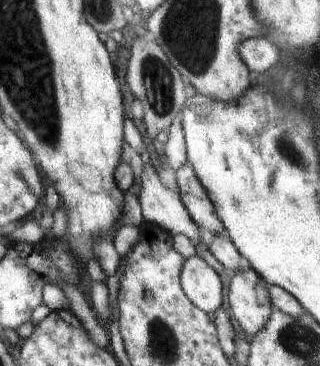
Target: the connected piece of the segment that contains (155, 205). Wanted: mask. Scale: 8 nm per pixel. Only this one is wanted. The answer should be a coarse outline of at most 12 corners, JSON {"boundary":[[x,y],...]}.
{"boundary":[[144,164],[138,200],[144,223],[198,244],[203,232],[179,194]]}

